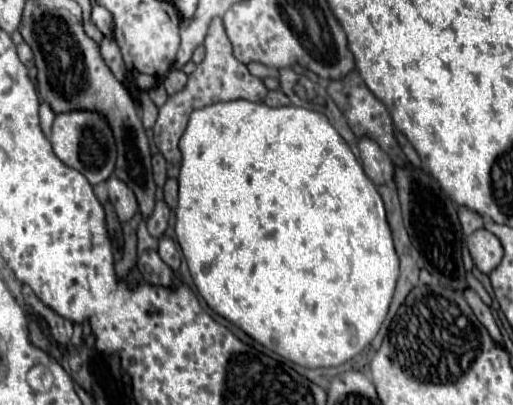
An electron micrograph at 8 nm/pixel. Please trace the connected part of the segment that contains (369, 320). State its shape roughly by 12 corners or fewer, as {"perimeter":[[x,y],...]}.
{"perimeter":[[217,102],[175,234],[215,314],[353,360],[399,276],[327,116]]}

